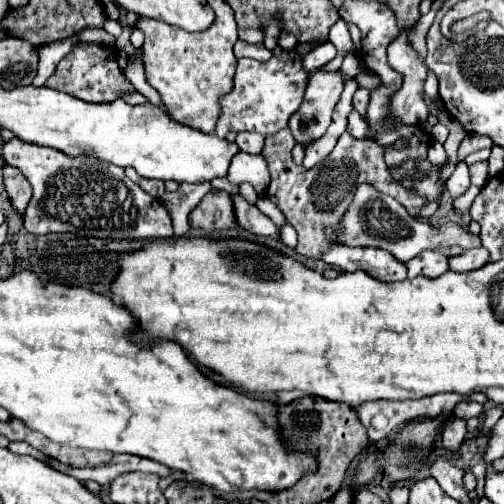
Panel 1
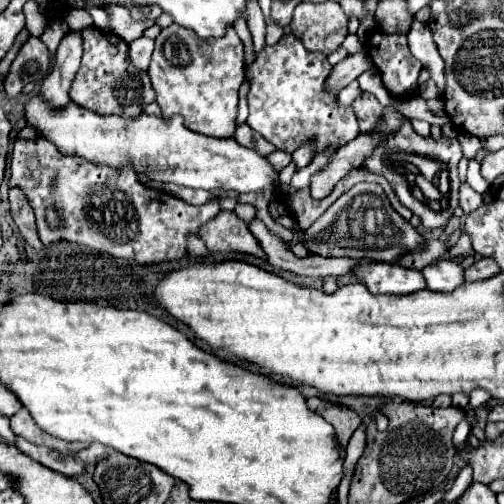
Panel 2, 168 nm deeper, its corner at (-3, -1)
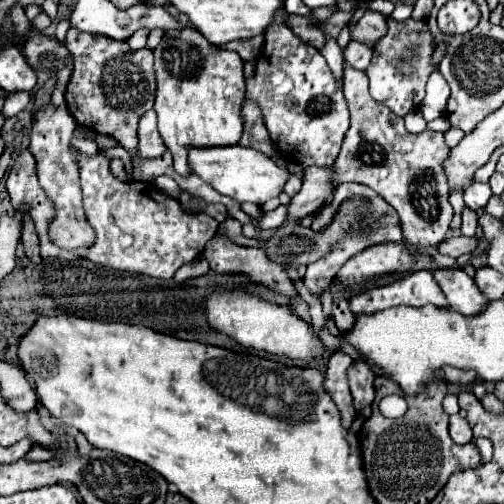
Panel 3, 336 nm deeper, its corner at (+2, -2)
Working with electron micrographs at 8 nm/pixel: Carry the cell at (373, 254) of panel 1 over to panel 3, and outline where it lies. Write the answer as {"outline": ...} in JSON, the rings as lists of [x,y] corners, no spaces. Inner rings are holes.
{"outline":[[[419,270],[413,274],[403,276],[401,280],[381,286],[381,288],[373,288],[367,290],[363,294],[359,294],[357,298],[349,300],[351,304],[351,312],[355,316],[359,314],[375,314],[393,306],[413,306],[413,308],[421,308],[427,304],[433,304],[437,308],[445,308],[449,310],[451,306],[447,304],[445,294],[441,292],[439,284],[435,282],[433,274],[429,270]]]}

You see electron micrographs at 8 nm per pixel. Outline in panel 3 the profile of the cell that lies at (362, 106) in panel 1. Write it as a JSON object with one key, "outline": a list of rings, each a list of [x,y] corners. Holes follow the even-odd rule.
{"outline":[[[343,60],[343,90],[345,98],[349,104],[351,112],[351,126],[345,134],[341,152],[335,160],[331,184],[339,186],[341,182],[357,182],[373,188],[389,206],[393,206],[399,214],[401,228],[403,228],[403,238],[407,244],[417,246],[421,252],[431,256],[441,268],[459,268],[454,258],[439,254],[437,246],[445,240],[445,234],[449,230],[449,222],[453,218],[453,208],[449,204],[449,194],[447,194],[447,180],[443,180],[443,170],[441,162],[445,160],[449,146],[443,140],[443,134],[423,130],[419,134],[409,134],[403,126],[403,118],[393,114],[387,106],[375,102],[369,94],[367,86],[367,76],[361,70],[351,68]],[[423,174],[431,174],[435,182],[439,182],[439,214],[435,218],[423,218],[417,208],[413,206],[411,200],[411,190],[409,186],[419,180]]]}

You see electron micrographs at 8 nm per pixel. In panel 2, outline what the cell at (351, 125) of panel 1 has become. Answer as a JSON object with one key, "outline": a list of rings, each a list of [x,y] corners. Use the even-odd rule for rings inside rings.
{"outline":[[[284,35],[278,45],[266,47],[256,57],[256,61],[246,67],[246,79],[250,83],[248,125],[254,131],[258,131],[266,141],[270,141],[276,149],[282,149],[286,153],[296,151],[296,147],[300,147],[300,143],[304,143],[306,139],[316,139],[318,151],[322,151],[324,147],[330,147],[330,145],[340,147],[340,145],[356,139],[360,135],[360,129],[358,129],[354,111],[346,109],[346,107],[340,107],[336,103],[336,95],[332,95],[324,89],[324,79],[328,77],[330,69],[332,67],[322,53],[306,51],[304,45],[294,35]]]}

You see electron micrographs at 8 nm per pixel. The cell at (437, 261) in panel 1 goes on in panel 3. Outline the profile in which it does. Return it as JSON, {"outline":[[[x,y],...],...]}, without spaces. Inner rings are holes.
{"outline":[[[435,270],[433,276],[455,312],[475,316],[487,308],[487,298],[481,294],[473,278],[469,278],[463,270]]]}

